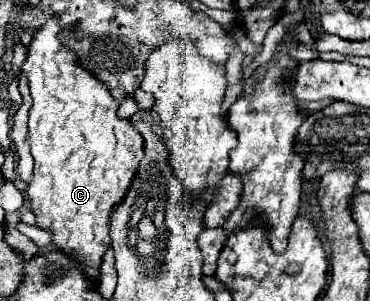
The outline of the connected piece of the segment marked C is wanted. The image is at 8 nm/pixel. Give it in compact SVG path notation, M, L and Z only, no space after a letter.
M50 17L34 35L28 59L22 65L28 75L28 87L34 101L28 115L28 143L34 157L34 175L26 193L36 215L36 225L54 233L54 247L76 253L84 271L90 277L98 277L104 251L110 245L110 213L112 207L124 199L142 159L142 137L128 119L118 117L120 103L110 93L110 87L80 65L76 51L68 49L58 39L60 33L66 33L64 25L60 25L60 17Z

